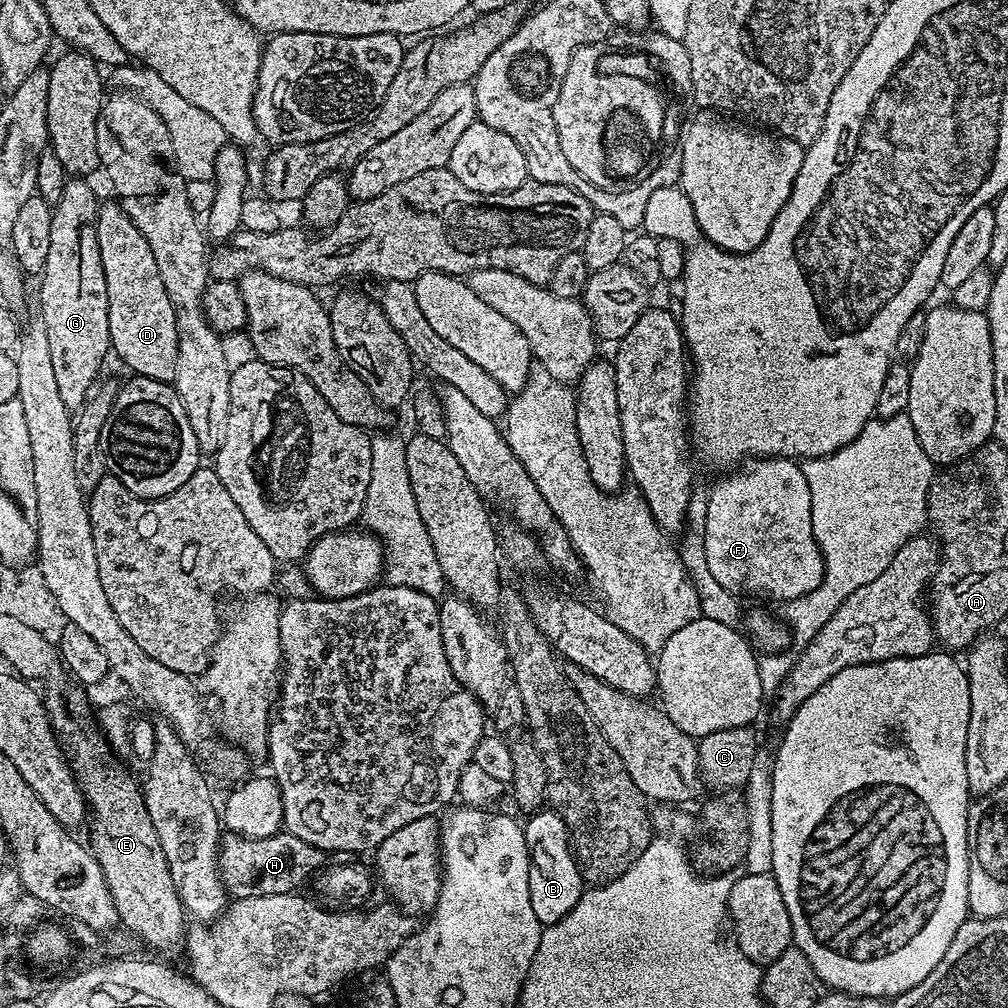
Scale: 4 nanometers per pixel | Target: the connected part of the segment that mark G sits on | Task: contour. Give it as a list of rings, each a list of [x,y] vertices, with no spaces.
[[[72,178],[65,183],[62,190],[62,198],[58,198],[58,202],[52,209],[52,221],[50,222],[50,254],[46,257],[45,268],[40,281],[40,312],[39,317],[44,321],[48,337],[50,338],[50,362],[54,362],[54,379],[58,381],[58,394],[62,394],[62,402],[66,404],[70,410],[79,410],[84,407],[86,397],[93,391],[94,385],[97,383],[96,375],[100,372],[100,367],[104,364],[104,359],[110,356],[110,322],[108,321],[108,295],[106,294],[106,274],[102,270],[102,254],[98,246],[98,234],[96,233],[96,214],[98,211],[98,199],[96,200],[96,192],[88,185],[89,181],[84,178]]]

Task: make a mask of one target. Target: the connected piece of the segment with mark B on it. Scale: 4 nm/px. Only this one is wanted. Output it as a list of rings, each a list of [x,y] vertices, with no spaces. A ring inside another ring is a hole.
[[[551,810],[533,812],[523,821],[524,847],[526,849],[526,875],[530,890],[530,906],[534,906],[534,918],[543,926],[557,924],[574,906],[586,887],[572,853],[572,841],[568,839],[568,827],[558,813]]]

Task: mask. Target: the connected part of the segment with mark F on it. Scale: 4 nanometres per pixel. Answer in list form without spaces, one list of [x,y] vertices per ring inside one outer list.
[[[782,456],[749,458],[743,461],[735,470],[721,476],[724,477],[713,486],[712,493],[708,496],[708,505],[704,508],[704,524],[702,523],[706,566],[710,566],[710,574],[714,574],[714,579],[718,581],[718,586],[722,586],[727,592],[731,592],[737,598],[743,597],[742,595],[757,596],[760,600],[781,600],[781,602],[796,600],[799,596],[810,594],[810,590],[817,588],[824,577],[824,555],[820,552],[820,547],[814,536],[810,482],[806,482],[806,474],[803,467],[797,461]]]

